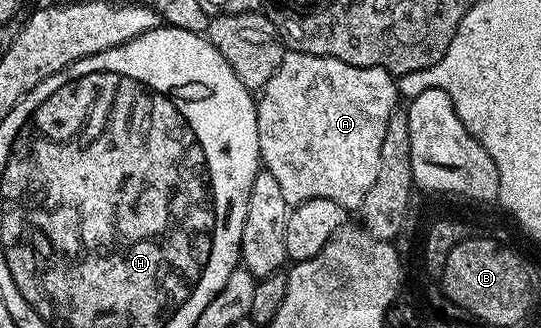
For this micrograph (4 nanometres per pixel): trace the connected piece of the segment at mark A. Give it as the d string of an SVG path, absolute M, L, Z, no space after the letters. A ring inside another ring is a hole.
M284 52L281 67L263 85L255 107L262 168L277 179L287 205L294 207L309 199L333 199L345 210L358 210L365 195L369 195L369 187L373 187L373 179L377 179L385 127L396 107L396 78L381 67L357 67L332 57Z

